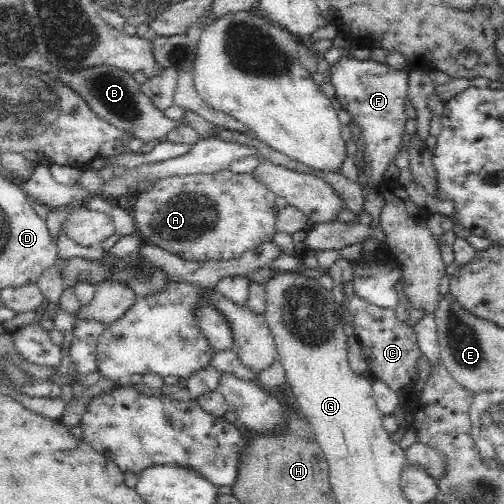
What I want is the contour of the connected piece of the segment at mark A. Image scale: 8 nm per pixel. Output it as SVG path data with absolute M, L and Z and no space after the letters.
M230 169L210 174L173 176L155 180L152 188L133 198L131 214L136 231L146 243L189 261L208 262L238 258L246 250L273 240L275 229L274 193L254 179L252 173L232 173Z

